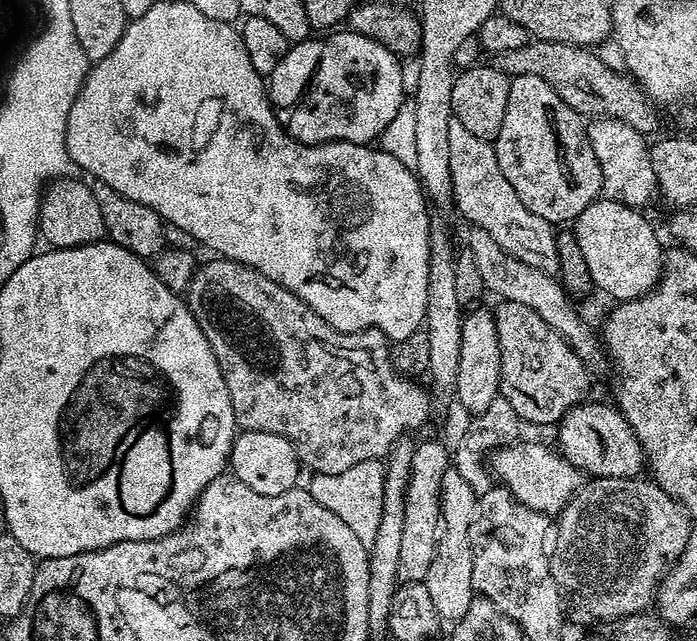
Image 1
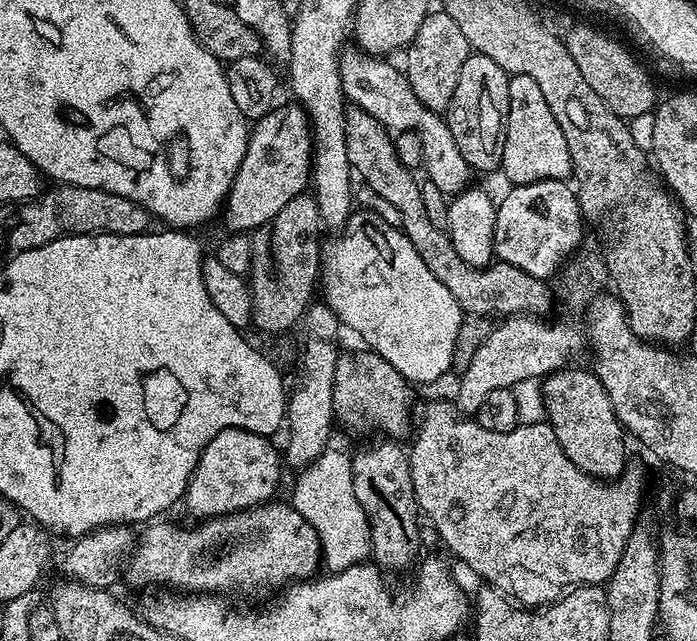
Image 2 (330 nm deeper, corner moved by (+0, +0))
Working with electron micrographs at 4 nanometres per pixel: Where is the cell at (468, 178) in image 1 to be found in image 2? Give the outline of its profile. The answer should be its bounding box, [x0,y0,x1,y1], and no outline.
[340,47,474,194]

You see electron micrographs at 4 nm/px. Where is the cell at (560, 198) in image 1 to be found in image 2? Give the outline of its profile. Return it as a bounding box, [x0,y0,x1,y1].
[500,74,572,185]

